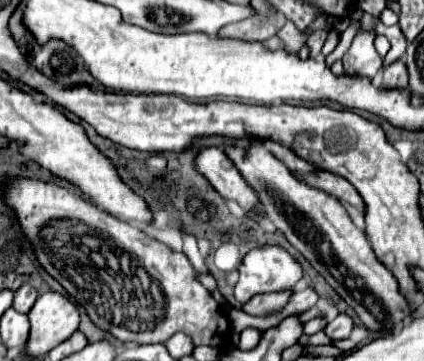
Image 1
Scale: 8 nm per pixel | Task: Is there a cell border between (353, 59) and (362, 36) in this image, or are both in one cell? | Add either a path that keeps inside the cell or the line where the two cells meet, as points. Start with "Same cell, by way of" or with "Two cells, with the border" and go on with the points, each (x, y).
Same cell, by way of (356, 64)

